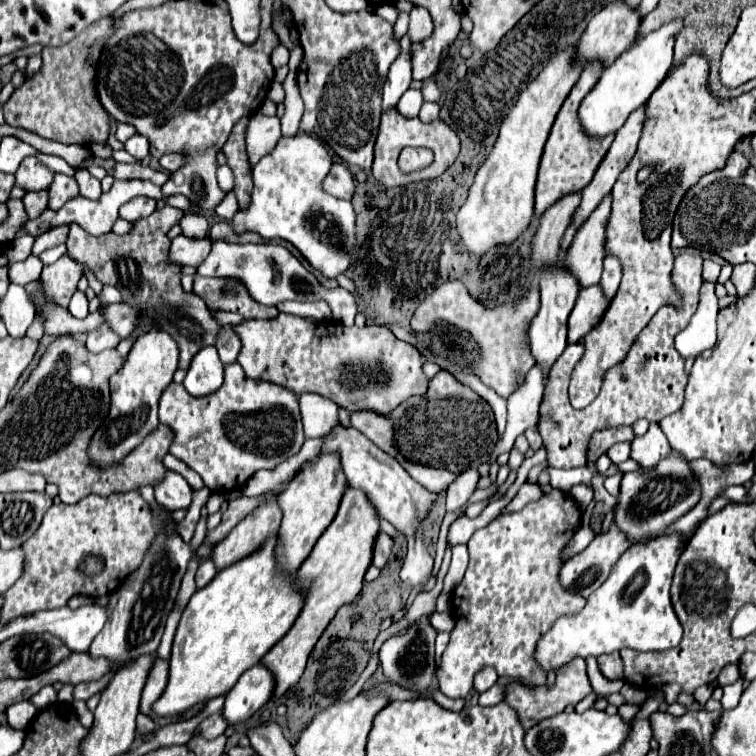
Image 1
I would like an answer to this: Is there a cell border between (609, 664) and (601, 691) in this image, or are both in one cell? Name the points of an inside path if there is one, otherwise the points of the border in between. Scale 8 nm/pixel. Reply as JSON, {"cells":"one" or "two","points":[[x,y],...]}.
{"cells":"two","points":[[597,658],[600,671],[602,672],[602,675],[606,677],[606,679],[609,679],[610,681],[624,681]]}

